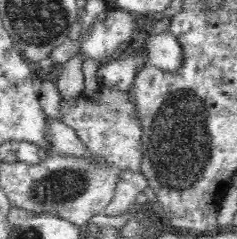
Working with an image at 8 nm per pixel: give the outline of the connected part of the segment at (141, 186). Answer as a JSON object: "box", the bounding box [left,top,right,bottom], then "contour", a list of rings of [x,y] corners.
{"box":[104,168,148,216],"contour":[[[122,168],[114,182],[114,194],[112,200],[106,205],[104,213],[114,216],[118,212],[124,213],[135,202],[140,192],[148,193],[148,181],[138,170]]]}

